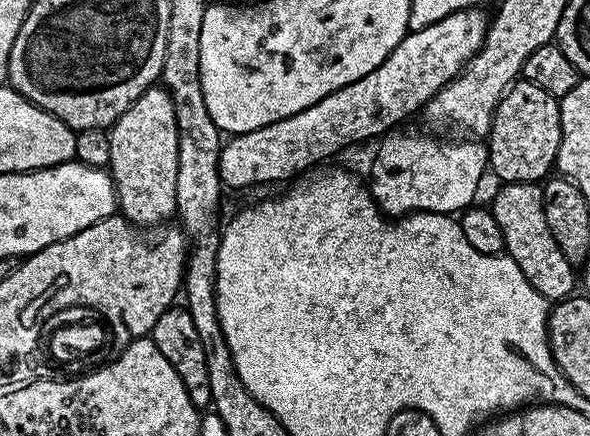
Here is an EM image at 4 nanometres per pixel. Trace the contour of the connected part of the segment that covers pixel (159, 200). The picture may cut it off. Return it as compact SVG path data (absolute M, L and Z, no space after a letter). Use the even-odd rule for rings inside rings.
M152 87L146 89L138 99L129 107L129 111L125 111L125 115L121 115L121 119L117 119L110 130L111 138L109 139L109 147L111 148L111 164L109 172L111 179L115 183L115 195L117 198L117 209L122 216L128 221L140 227L154 227L170 222L170 217L176 216L175 208L177 207L177 151L179 150L179 140L177 139L177 115L173 111L173 99L170 93L162 87Z

